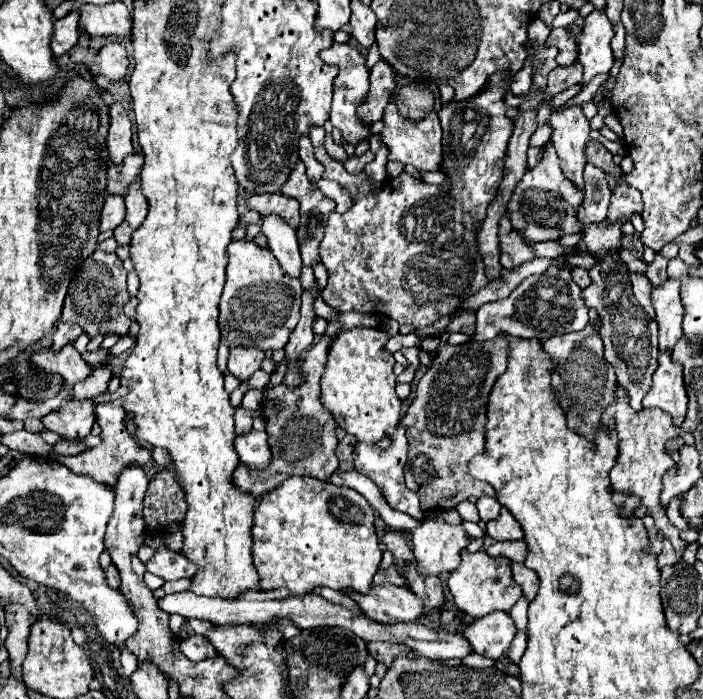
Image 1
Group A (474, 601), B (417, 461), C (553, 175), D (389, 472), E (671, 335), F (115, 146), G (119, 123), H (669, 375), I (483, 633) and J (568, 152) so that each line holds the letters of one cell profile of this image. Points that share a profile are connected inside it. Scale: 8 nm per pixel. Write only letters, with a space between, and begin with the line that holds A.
A
B
C
D
E
F G
H
I
J

